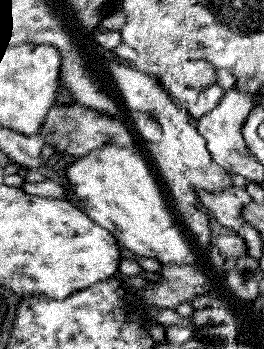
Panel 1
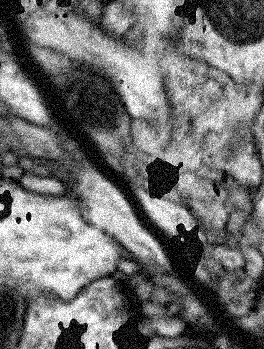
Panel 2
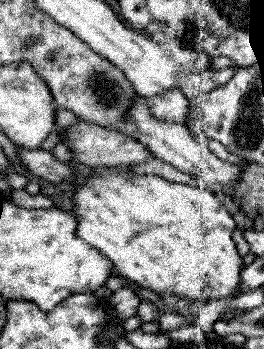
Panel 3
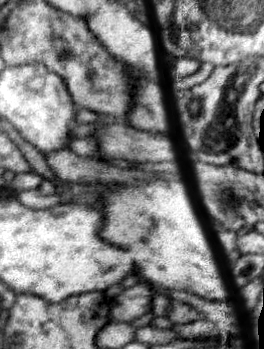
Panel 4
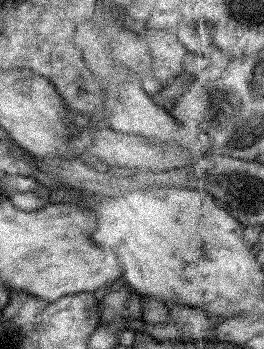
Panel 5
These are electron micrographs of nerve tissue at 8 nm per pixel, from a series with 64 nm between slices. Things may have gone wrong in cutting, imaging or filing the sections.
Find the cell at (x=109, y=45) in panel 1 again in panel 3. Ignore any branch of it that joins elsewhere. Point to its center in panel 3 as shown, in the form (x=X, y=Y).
(x=134, y=6)

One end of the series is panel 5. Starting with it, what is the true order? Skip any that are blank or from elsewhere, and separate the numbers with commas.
5, 4, 3, 2, 1

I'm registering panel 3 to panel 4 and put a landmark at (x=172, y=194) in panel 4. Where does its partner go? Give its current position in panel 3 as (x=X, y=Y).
(x=148, y=198)

